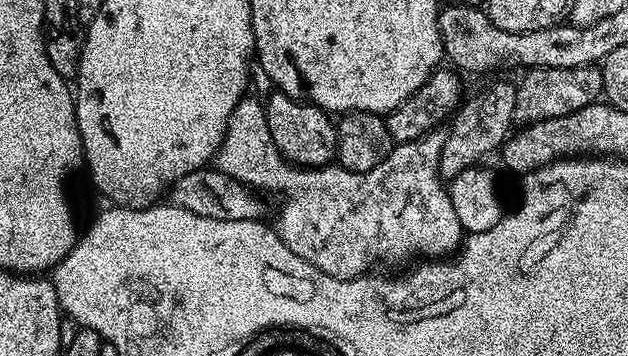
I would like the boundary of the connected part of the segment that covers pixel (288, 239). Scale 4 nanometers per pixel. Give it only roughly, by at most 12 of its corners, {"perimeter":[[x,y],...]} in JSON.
{"perimeter":[[238,101],[214,163],[288,195],[274,230],[330,277],[436,261],[466,232],[447,130],[366,173],[297,167]]}

